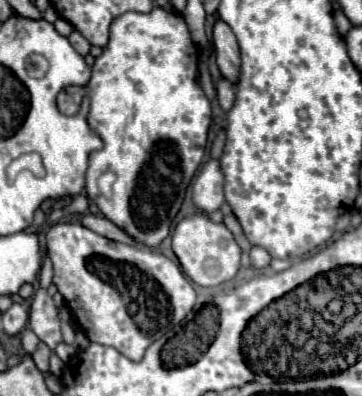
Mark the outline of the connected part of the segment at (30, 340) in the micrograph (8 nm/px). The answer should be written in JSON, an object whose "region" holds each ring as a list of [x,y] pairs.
{"region":[[[26,327],[26,329],[22,331],[22,345],[24,345],[24,349],[26,349],[30,355],[34,353],[34,349],[36,349],[36,345],[38,345],[36,333],[34,333],[30,327]]]}

